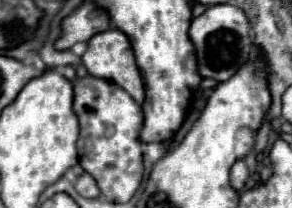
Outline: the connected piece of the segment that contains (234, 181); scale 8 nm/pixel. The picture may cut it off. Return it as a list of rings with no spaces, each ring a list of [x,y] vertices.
[[[244,160],[234,162],[234,166],[230,168],[230,184],[232,184],[232,188],[238,190],[238,192],[244,190],[244,186],[248,182],[248,176],[250,176],[250,172],[248,172],[248,166],[244,164]]]

